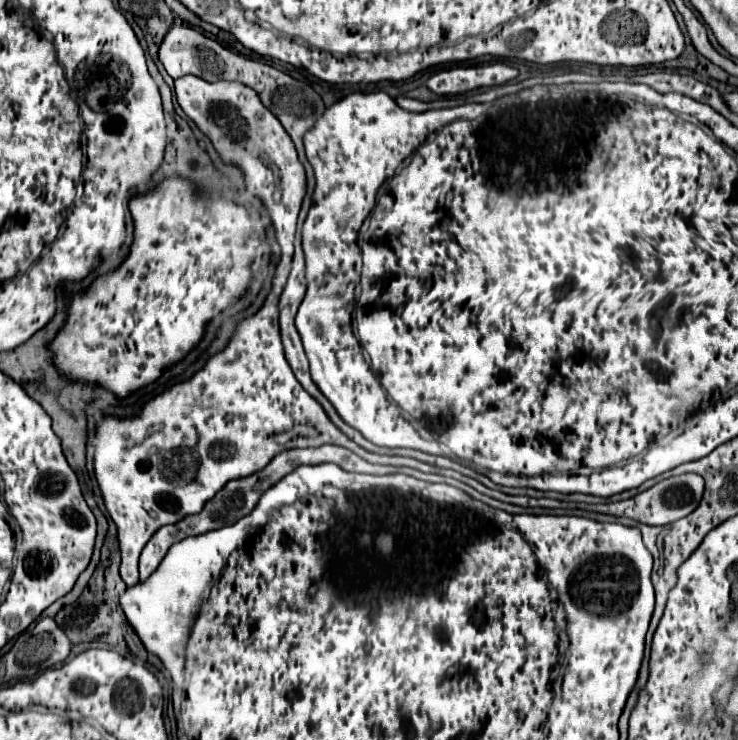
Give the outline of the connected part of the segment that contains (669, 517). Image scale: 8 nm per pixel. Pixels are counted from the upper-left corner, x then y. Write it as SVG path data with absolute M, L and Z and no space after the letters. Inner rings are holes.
M687 473L687 475L663 479L657 485L653 485L651 489L647 489L631 499L595 505L591 509L597 513L607 513L607 515L615 515L615 517L631 517L631 519L645 523L645 525L667 525L667 523L673 523L681 517L687 517L699 505L701 497L703 497L703 489L705 489L705 481L695 473Z

